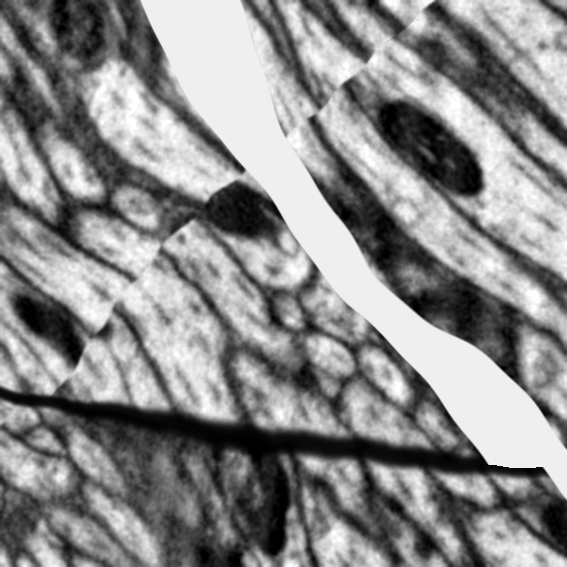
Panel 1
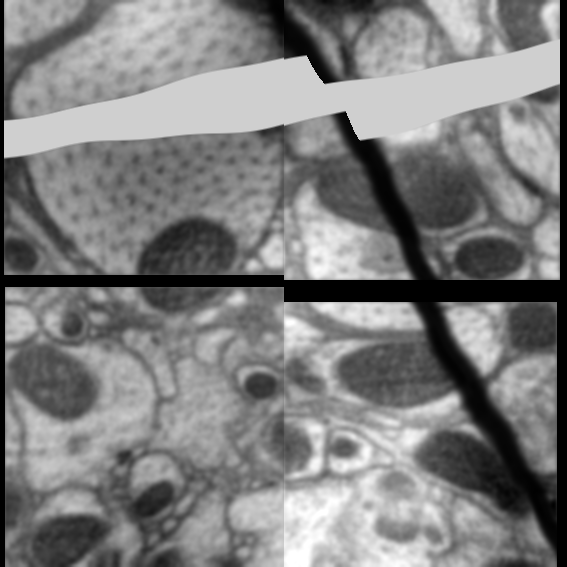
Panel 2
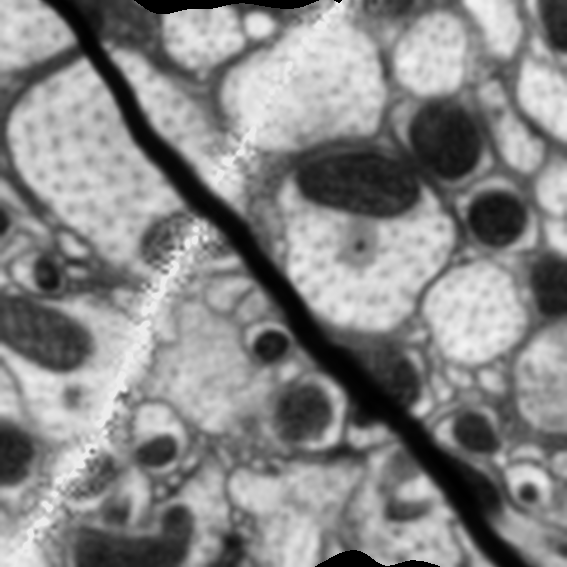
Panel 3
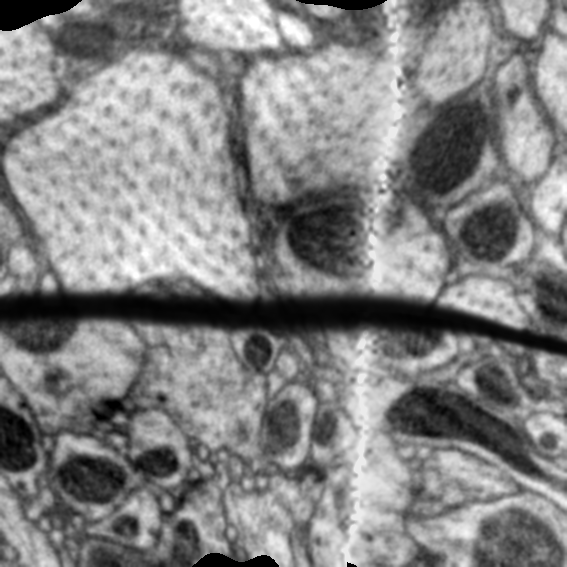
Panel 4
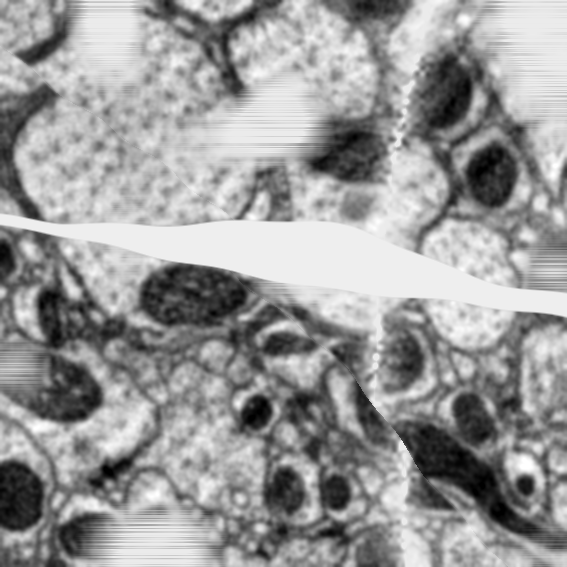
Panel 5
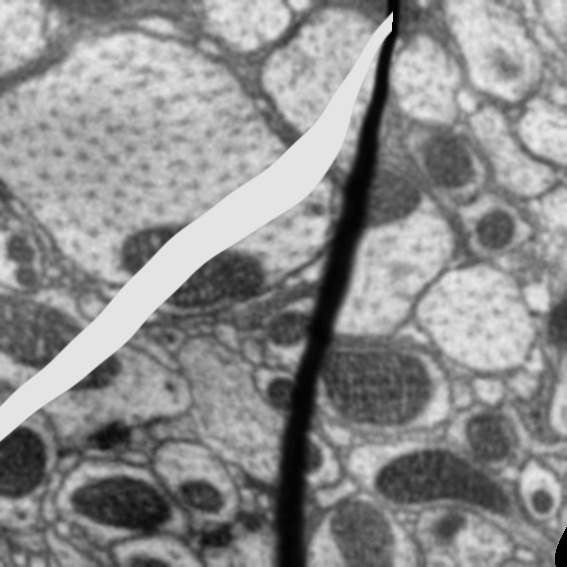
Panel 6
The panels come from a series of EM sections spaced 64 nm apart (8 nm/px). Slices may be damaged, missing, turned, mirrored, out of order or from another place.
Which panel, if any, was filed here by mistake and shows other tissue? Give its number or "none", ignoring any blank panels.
1

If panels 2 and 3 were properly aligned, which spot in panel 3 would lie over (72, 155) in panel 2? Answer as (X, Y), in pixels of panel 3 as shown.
(60, 137)

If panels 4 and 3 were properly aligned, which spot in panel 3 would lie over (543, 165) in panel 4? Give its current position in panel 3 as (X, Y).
(541, 167)

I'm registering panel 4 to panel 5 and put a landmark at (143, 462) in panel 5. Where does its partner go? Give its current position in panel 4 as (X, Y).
(140, 403)

